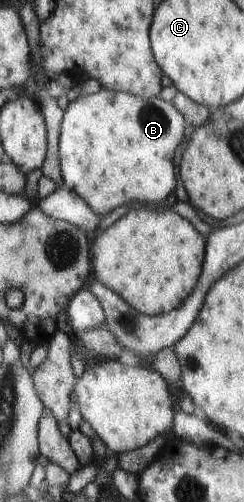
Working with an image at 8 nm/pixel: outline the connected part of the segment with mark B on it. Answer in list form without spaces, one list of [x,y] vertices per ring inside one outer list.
[[[102,89],[96,94],[80,95],[80,97],[68,107],[63,122],[62,136],[60,139],[62,174],[66,179],[66,185],[74,189],[82,198],[85,198],[85,201],[88,201],[88,204],[100,217],[109,215],[109,213],[115,211],[117,207],[123,207],[123,205],[147,206],[151,204],[161,208],[164,201],[167,201],[173,193],[178,191],[177,185],[181,185],[181,177],[177,177],[175,157],[177,157],[177,151],[179,151],[183,139],[185,139],[185,121],[183,121],[183,114],[179,111],[178,106],[165,101],[163,98],[140,98],[129,92],[118,92],[108,89]]]

